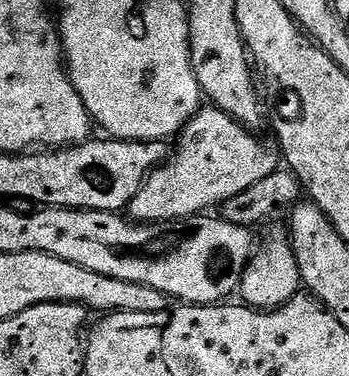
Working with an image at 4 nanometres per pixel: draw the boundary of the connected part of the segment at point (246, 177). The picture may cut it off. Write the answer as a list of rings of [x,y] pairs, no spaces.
[[[201,107],[179,133],[167,164],[161,164],[144,179],[138,194],[128,203],[127,215],[141,224],[171,224],[219,209],[230,198],[242,194],[242,190],[250,190],[254,182],[270,178],[278,170],[278,152],[256,135],[220,108]]]

